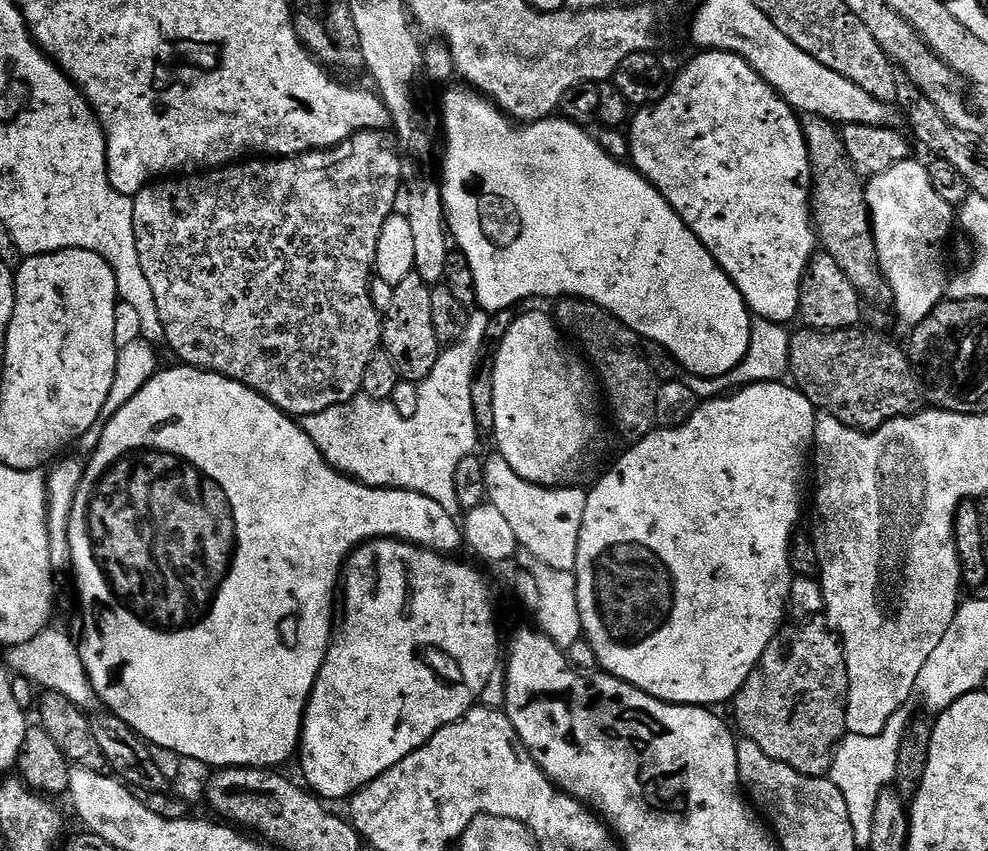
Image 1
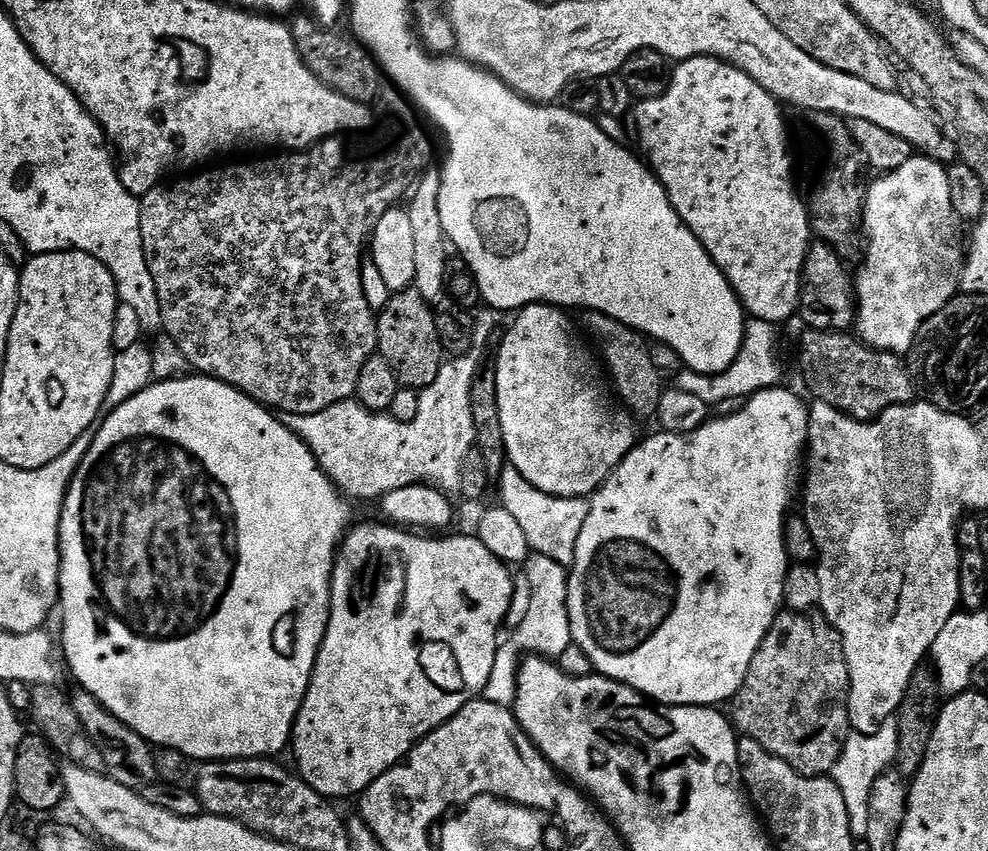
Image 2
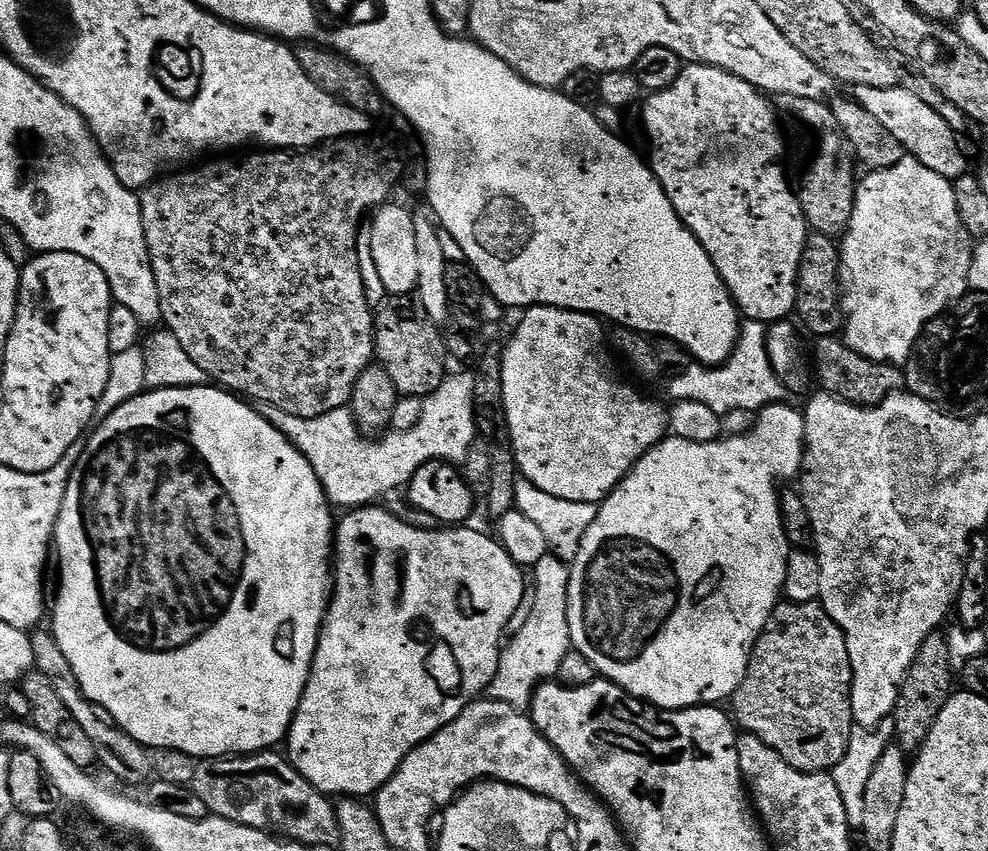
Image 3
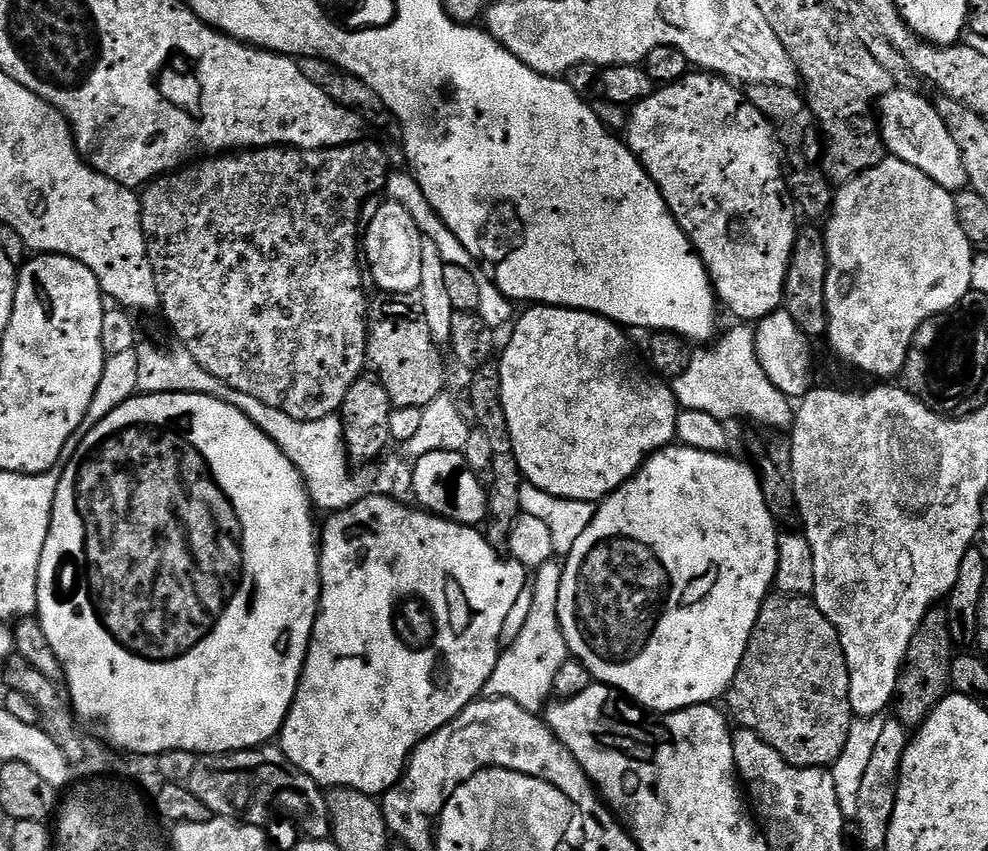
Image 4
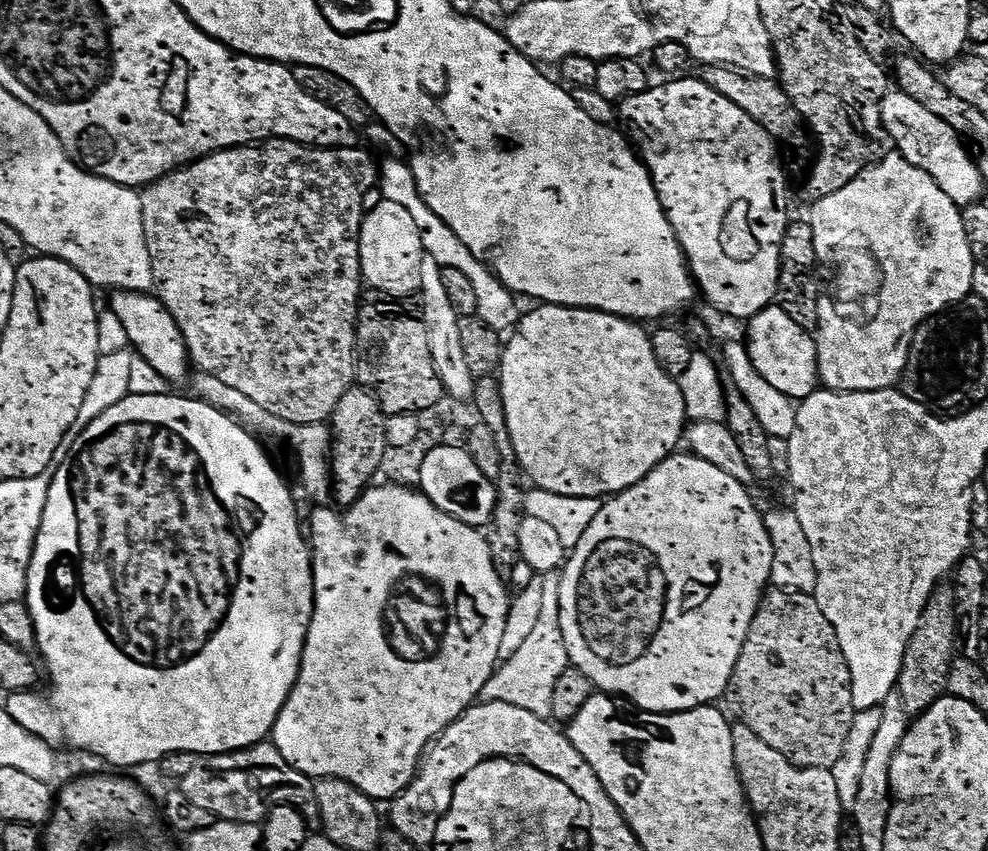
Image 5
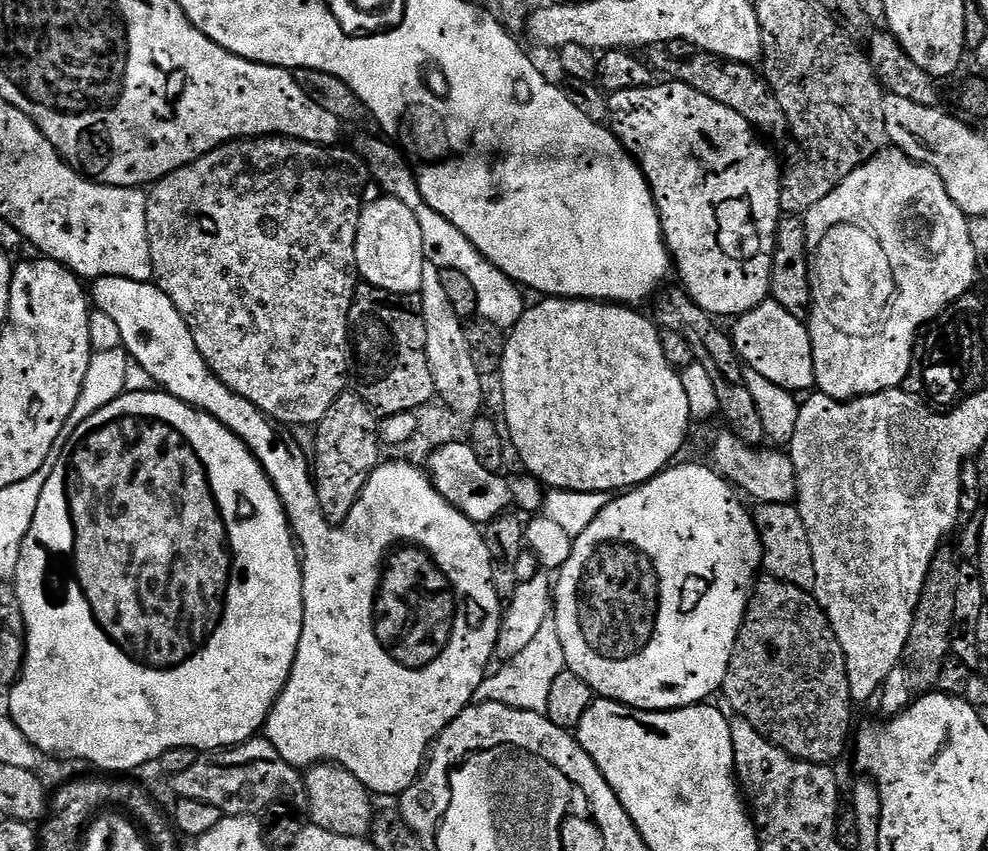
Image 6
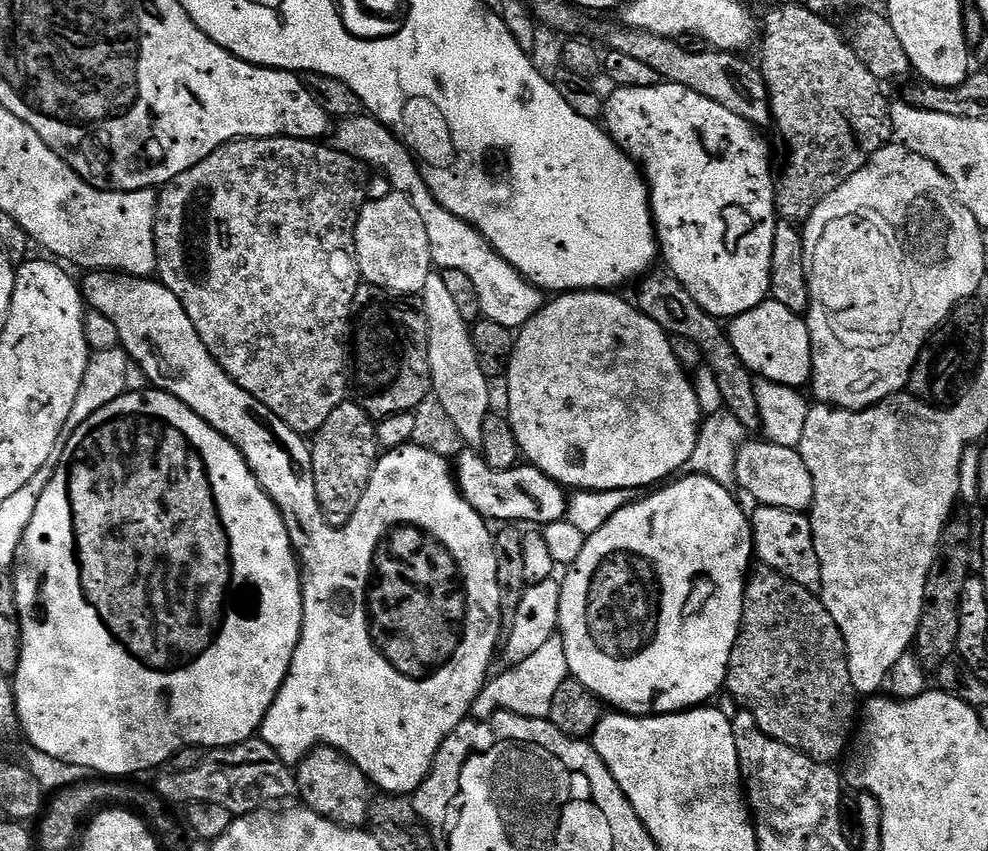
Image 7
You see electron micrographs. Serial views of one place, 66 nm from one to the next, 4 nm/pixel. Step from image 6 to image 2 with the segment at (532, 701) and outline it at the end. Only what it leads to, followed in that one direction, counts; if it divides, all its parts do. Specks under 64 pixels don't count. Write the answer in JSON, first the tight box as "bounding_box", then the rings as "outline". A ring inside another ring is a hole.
{"bounding_box":[482,554,573,708],"outline":[[[532,554],[523,565],[522,571],[523,579],[528,580],[532,587],[530,610],[526,610],[526,618],[522,618],[520,625],[511,633],[512,641],[509,644],[501,643],[497,647],[494,670],[490,670],[490,678],[482,693],[483,699],[503,708],[512,708],[516,703],[516,675],[520,672],[522,658],[529,654],[559,658],[562,650],[566,650],[566,646],[573,643],[568,613],[569,569],[554,562],[554,558]]]}

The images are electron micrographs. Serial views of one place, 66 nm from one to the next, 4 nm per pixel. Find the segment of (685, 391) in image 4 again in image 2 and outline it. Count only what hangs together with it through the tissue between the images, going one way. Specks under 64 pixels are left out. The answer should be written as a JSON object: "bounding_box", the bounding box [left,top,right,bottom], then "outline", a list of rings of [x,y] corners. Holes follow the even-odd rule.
{"bounding_box":[675,319,780,406],"outline":[[[749,319],[744,325],[744,341],[740,347],[738,358],[725,372],[717,376],[704,376],[701,372],[684,370],[675,377],[675,387],[686,390],[686,394],[695,394],[710,406],[724,404],[727,400],[743,402],[748,397],[758,394],[767,388],[775,388],[780,380],[780,352],[776,349],[777,325],[765,320]]]}

